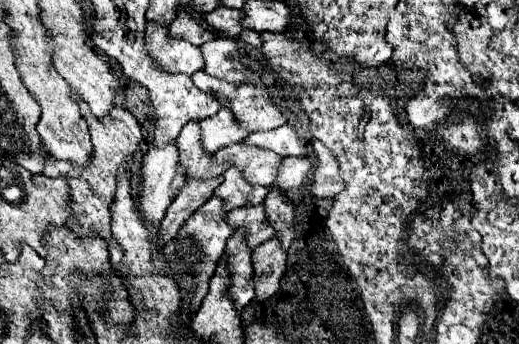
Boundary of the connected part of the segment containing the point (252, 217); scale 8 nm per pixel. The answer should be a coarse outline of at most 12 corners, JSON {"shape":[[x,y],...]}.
{"shape":[[262,205],[232,209],[224,221],[244,227],[248,247],[274,237]]}

